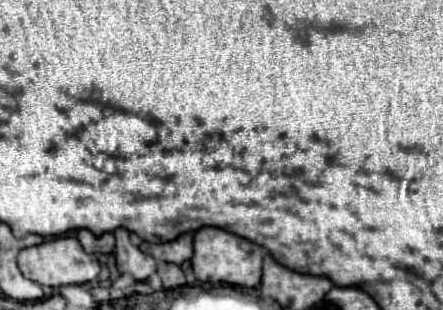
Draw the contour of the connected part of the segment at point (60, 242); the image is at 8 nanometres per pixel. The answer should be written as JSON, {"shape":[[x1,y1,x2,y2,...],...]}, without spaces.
{"shape":[[58,237,52,241,46,241,36,247,22,249,18,255,18,265,24,277,48,285,48,287,60,287,60,285,82,285,98,277,100,263,94,253,86,253,76,237]]}

